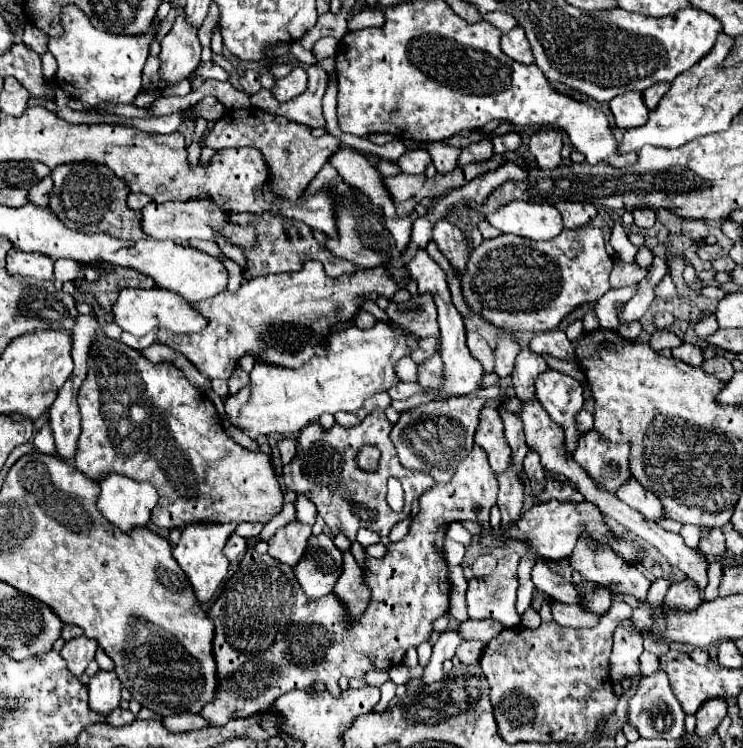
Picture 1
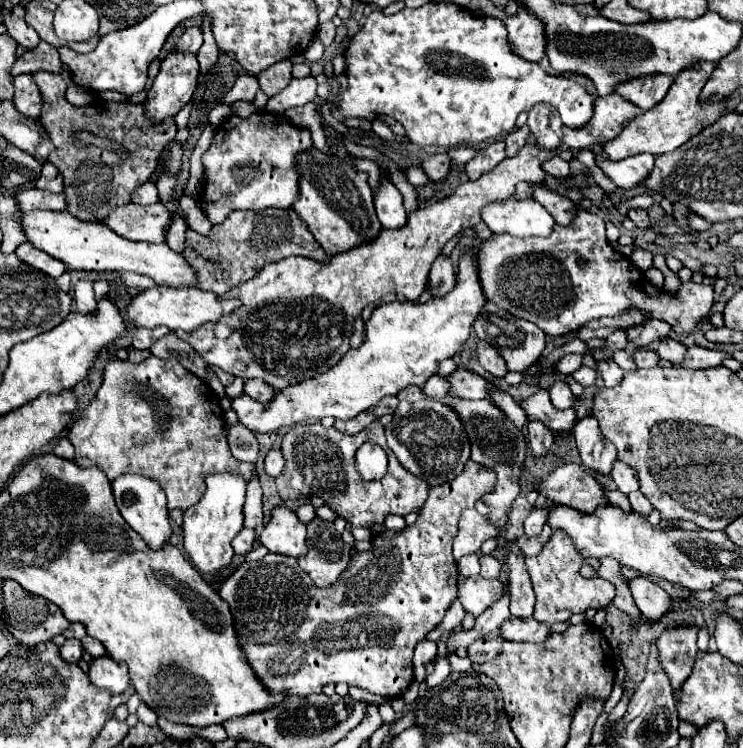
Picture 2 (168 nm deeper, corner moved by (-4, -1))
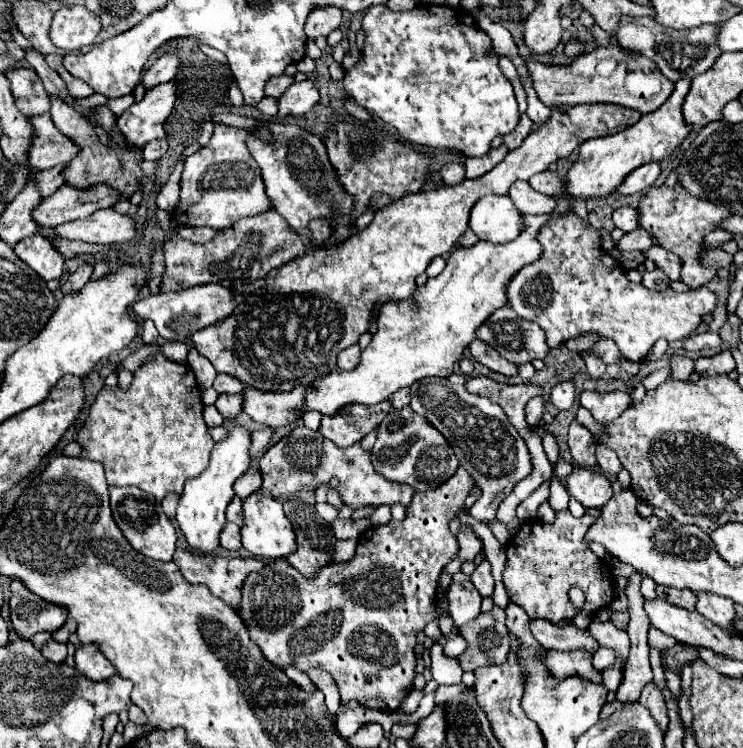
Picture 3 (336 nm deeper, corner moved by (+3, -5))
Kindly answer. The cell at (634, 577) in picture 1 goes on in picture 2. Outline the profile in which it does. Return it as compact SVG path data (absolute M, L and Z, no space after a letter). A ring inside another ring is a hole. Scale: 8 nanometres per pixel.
M633 578L629 580L629 588L631 588L637 608L641 610L645 618L661 620L665 614L673 610L671 596L661 586L651 582L649 578Z

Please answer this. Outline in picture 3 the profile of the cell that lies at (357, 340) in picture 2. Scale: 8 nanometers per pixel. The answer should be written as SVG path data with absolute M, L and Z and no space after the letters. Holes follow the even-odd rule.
M354 344L354 346L350 346L348 350L340 352L338 368L340 368L340 370L352 370L352 368L356 368L358 362L360 362L360 352L362 352L362 350L360 350L358 344Z

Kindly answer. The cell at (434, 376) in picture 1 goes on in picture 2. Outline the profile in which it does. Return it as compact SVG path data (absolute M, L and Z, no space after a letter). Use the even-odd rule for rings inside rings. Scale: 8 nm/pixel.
M459 366L457 372L447 378L451 378L451 390L455 390L455 394L461 398L485 398L491 390L495 390L491 382L471 370L465 370L463 366Z

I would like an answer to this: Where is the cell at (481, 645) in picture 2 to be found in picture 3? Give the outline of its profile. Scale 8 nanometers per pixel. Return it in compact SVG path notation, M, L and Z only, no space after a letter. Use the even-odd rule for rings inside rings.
M494 606L490 612L480 614L476 622L468 622L460 628L468 642L466 652L458 656L462 670L476 670L480 666L502 664L506 660L510 640L504 620L504 610Z

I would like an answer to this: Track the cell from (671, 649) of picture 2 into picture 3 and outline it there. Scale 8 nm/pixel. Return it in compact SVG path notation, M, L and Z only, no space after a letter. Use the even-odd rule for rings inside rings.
M656 680L648 682L648 686L644 686L642 696L640 696L640 702L650 708L650 712L652 712L654 718L658 720L660 728L666 732L668 722L670 722L670 720L668 720L668 706L666 706L666 696L664 696L664 692L660 690L660 686L656 684Z

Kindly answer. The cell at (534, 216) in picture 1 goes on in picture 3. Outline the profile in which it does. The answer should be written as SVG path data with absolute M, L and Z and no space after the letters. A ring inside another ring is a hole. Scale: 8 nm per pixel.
M484 196L470 212L470 228L480 240L510 242L524 228L524 214L516 210L508 196Z

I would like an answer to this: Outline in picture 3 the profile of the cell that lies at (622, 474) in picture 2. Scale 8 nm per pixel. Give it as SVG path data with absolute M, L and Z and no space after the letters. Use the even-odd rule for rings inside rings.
M598 444L598 448L596 448L596 458L598 458L598 466L602 468L602 472L606 472L610 478L616 478L618 472L622 470L622 464L620 464L616 452L602 444Z

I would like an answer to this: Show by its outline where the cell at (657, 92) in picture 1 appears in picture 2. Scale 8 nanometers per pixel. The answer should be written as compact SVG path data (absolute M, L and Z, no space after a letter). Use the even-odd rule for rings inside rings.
M651 74L651 76L631 78L631 80L617 84L615 94L623 96L625 100L631 100L641 110L649 110L665 98L671 84L673 84L673 76Z

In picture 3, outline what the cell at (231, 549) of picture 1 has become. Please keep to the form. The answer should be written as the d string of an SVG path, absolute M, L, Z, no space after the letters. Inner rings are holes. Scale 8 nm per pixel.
M228 522L220 534L220 546L228 552L238 552L242 548L242 542L240 542L240 528L232 522Z

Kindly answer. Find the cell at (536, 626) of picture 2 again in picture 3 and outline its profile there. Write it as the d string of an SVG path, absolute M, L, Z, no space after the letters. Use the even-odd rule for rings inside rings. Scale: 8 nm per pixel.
M531 620L530 630L534 638L540 642L544 648L554 648L554 650L588 650L596 652L598 644L596 640L586 632L576 626L558 626L552 622L544 620Z

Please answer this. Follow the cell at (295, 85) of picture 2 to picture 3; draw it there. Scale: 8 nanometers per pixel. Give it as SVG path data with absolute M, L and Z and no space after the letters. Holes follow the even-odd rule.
M312 80L296 82L280 96L280 100L278 100L278 116L280 118L302 116L302 114L312 110L312 106L318 102L318 98L320 98L320 94L314 88Z

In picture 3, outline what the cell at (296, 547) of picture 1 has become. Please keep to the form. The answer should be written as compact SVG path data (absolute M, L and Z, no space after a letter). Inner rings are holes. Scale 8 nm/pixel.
M256 492L244 500L244 526L242 526L242 544L252 556L260 556L266 560L286 558L296 552L296 536L290 520L286 518L282 504L268 494Z

